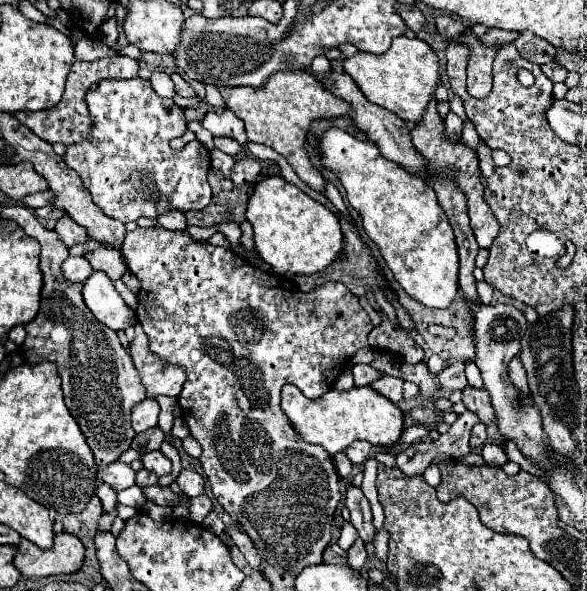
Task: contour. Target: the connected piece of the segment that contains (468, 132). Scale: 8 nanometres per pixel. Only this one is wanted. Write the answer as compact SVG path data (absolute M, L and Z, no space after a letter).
M464 119L464 129L462 129L462 135L460 135L460 137L462 137L462 139L464 139L464 143L466 143L466 145L470 145L472 149L476 149L476 147L478 147L478 143L480 143L478 133L476 133L474 125L472 125L468 119Z

